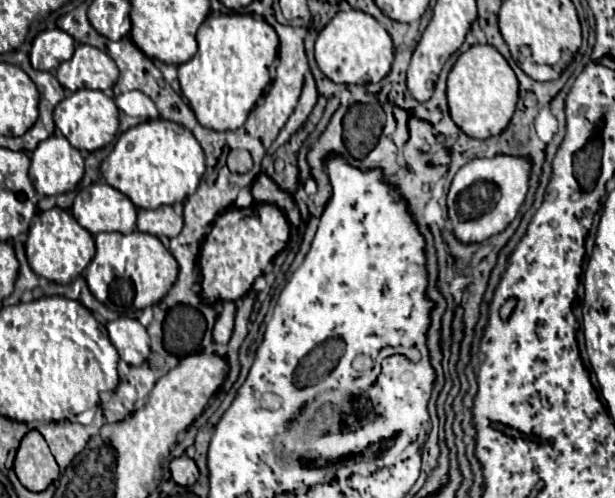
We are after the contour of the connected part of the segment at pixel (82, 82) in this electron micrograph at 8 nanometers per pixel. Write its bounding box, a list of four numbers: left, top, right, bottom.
[56,45,118,89]

